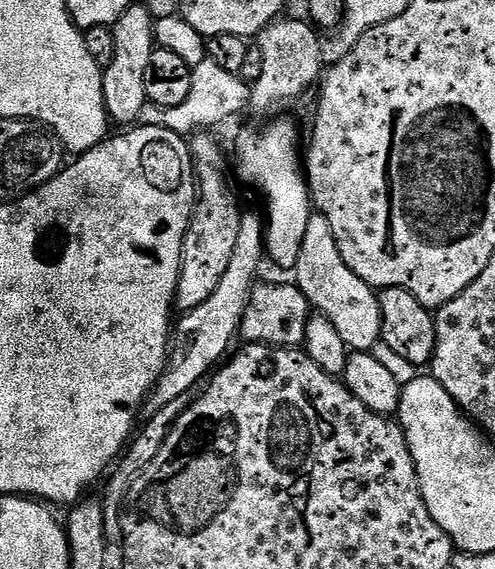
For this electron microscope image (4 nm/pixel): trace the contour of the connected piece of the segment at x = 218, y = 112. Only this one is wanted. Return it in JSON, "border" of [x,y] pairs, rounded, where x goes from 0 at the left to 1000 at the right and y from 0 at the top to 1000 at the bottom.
{"border":[[[420,102],[408,107],[408,114],[388,121],[388,155],[384,170],[368,178],[368,185],[349,188],[293,188],[289,207],[305,213],[317,223],[333,223],[352,234],[386,241],[398,234],[400,227],[434,227],[442,216],[453,216],[459,209],[469,209],[475,202],[485,202],[493,193],[503,193],[509,179],[509,153],[503,141],[487,139],[473,128],[457,128],[457,121],[446,121],[442,114],[432,114],[432,107]]]}

